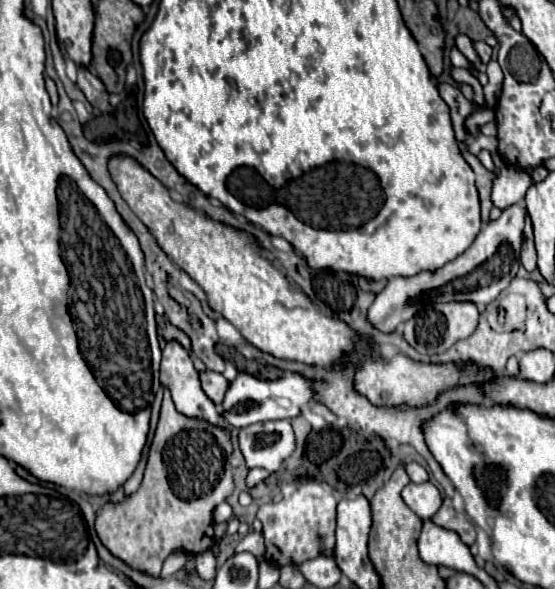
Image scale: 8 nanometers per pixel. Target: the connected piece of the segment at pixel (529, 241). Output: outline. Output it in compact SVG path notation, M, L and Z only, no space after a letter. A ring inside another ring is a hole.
M529 215L526 216L523 230L523 246L521 246L521 264L527 272L537 268L537 254L535 254L533 228Z

